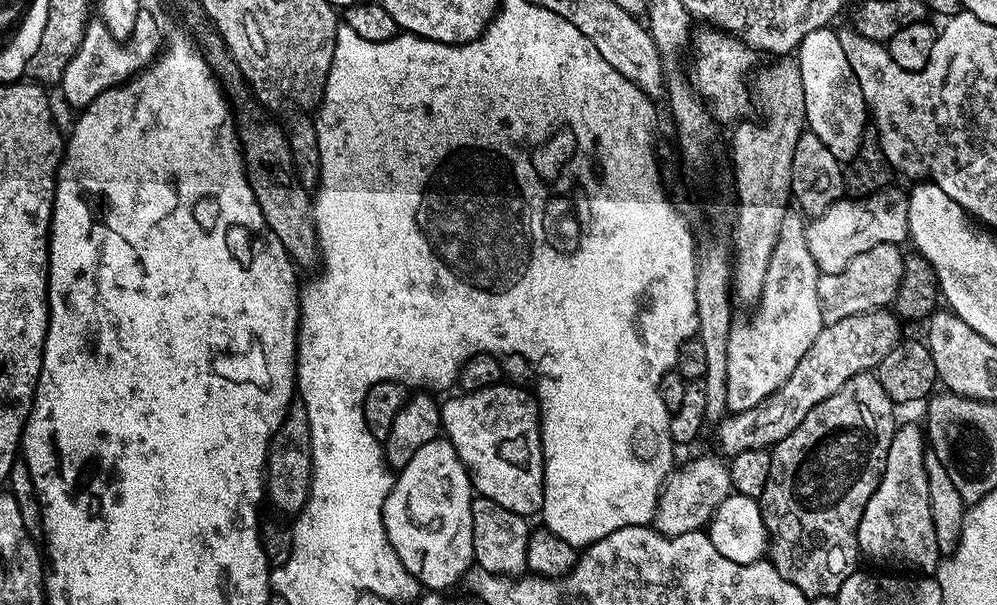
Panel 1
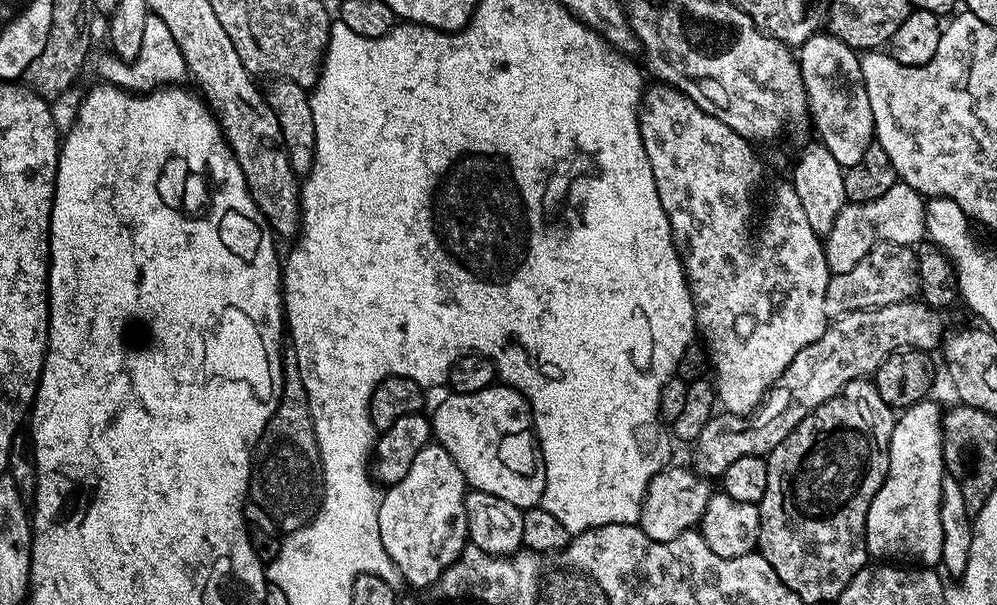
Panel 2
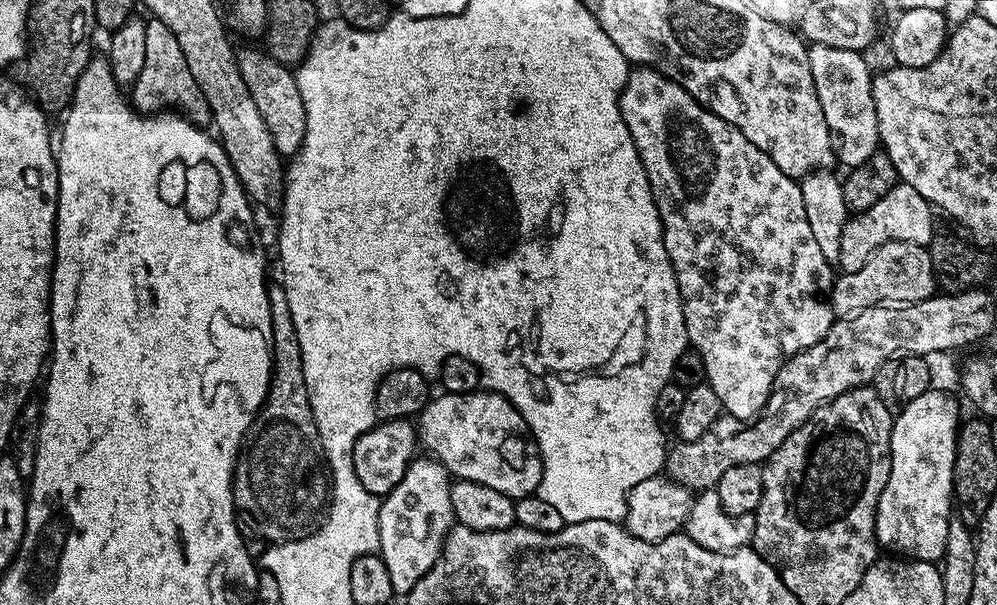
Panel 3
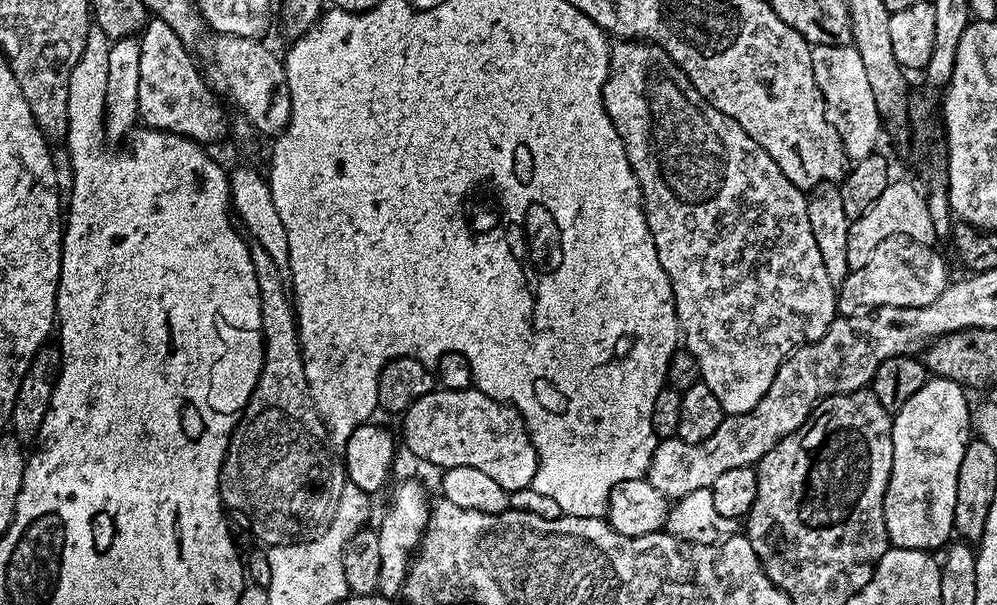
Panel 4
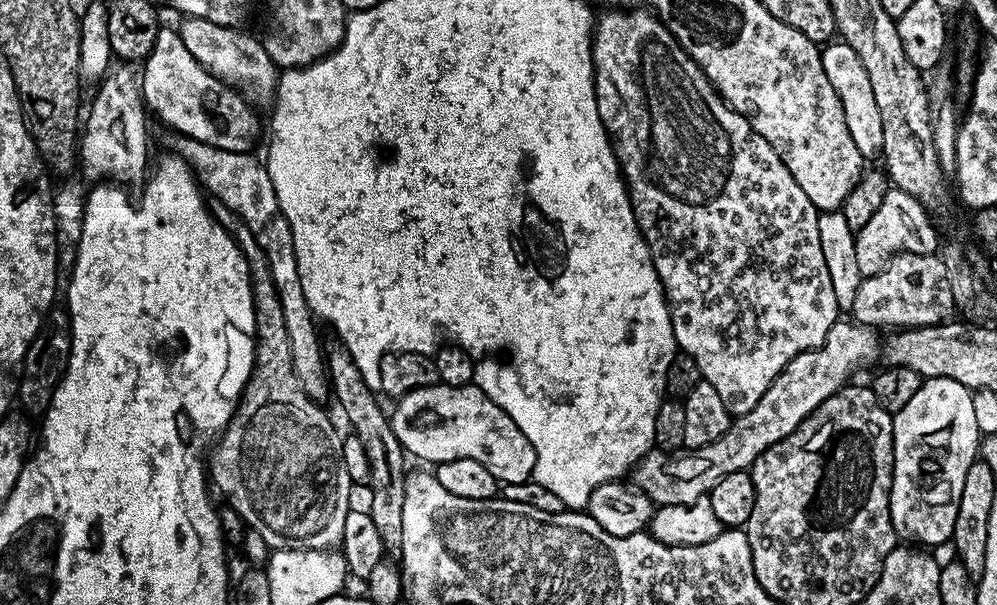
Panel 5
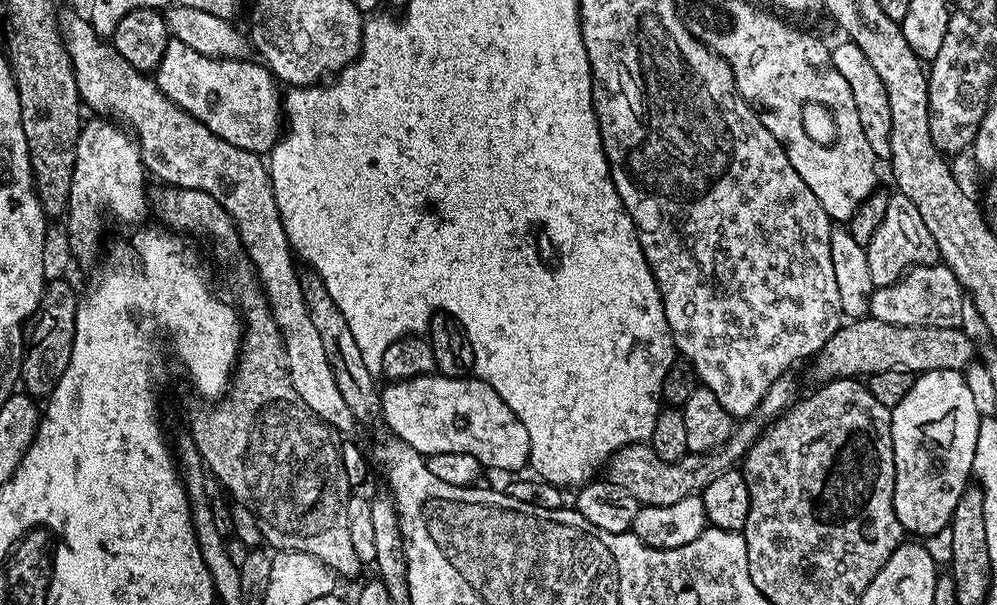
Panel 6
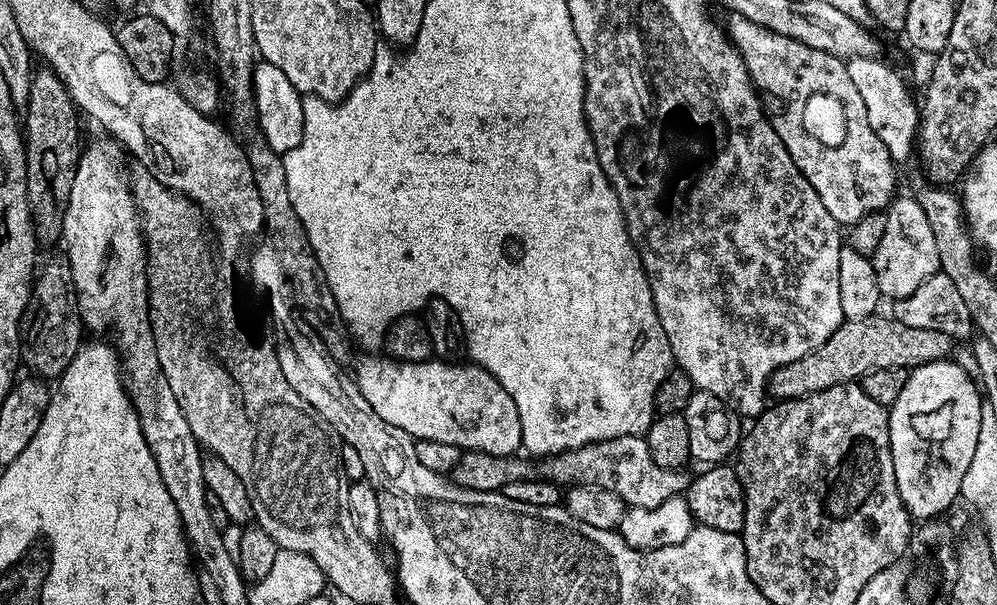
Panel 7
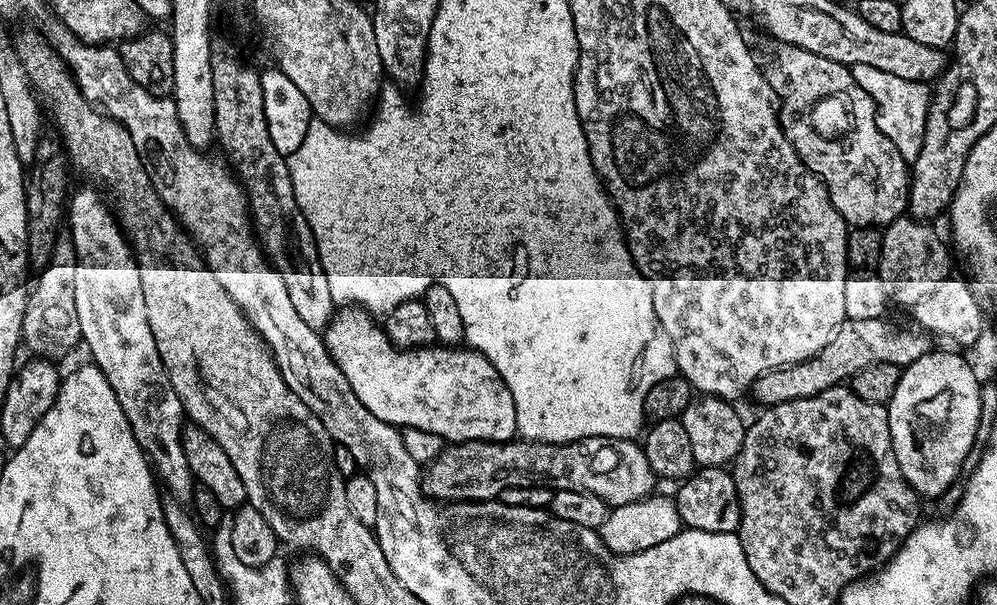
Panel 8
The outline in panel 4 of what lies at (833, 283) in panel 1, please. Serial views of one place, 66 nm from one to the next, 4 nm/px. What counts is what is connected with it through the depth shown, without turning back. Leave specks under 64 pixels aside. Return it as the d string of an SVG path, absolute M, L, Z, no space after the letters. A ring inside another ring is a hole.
M892 236L885 241L878 242L870 262L862 269L849 271L848 277L838 285L836 293L836 310L841 316L859 316L878 308L921 308L930 306L942 290L946 290L950 283L948 268L944 260L935 252L931 244L912 241L908 237Z

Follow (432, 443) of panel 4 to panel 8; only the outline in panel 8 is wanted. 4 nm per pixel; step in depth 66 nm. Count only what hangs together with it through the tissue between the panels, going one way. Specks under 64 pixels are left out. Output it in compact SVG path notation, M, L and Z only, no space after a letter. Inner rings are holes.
M345 305L336 314L344 328L336 328L332 334L323 333L324 344L350 383L350 388L357 395L362 406L374 414L374 418L382 418L382 422L391 424L401 430L418 428L430 430L430 434L438 434L445 442L461 440L511 440L517 435L516 411L514 398L502 382L498 370L477 352L467 346L445 346L431 344L423 348L399 349L388 333L375 320L371 313L360 305Z

